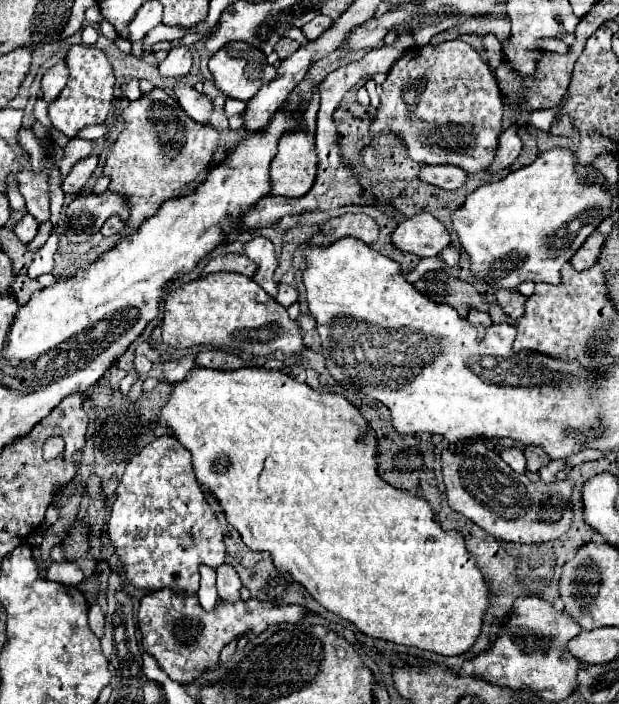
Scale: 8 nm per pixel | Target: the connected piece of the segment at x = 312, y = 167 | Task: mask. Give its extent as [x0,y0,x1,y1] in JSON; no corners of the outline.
[270,84,320,198]

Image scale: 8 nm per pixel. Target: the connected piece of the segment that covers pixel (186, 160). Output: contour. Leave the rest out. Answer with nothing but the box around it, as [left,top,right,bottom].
[102,94,222,230]

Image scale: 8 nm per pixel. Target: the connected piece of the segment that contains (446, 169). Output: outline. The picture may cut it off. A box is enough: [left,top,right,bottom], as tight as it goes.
[420,166,466,190]

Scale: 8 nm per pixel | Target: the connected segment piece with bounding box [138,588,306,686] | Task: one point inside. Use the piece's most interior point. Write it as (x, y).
(186, 641)

